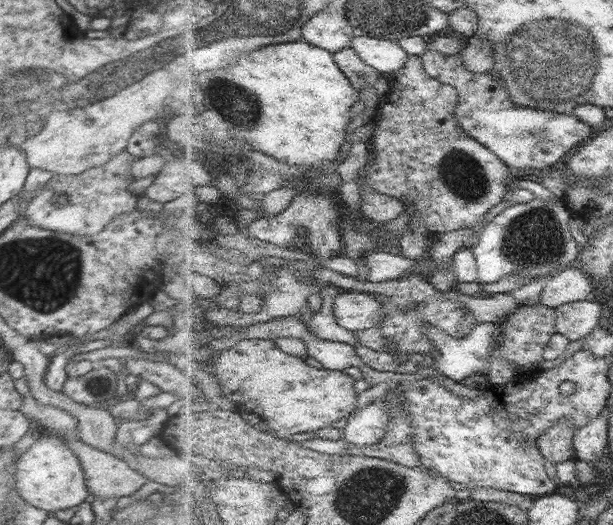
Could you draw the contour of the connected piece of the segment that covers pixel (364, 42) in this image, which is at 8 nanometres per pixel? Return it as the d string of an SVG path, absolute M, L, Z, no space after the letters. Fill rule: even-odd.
M361 36L355 37L352 47L387 76L405 68L410 59L410 54L397 41Z

